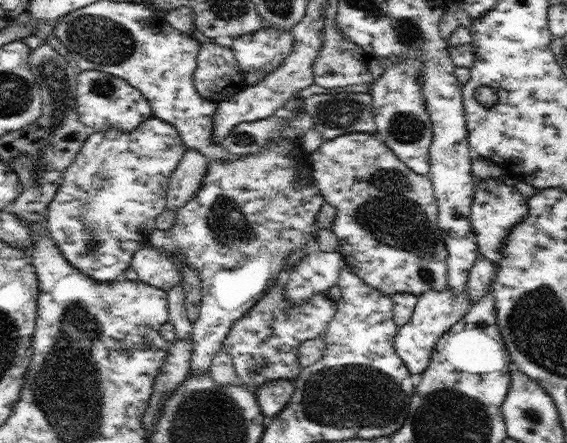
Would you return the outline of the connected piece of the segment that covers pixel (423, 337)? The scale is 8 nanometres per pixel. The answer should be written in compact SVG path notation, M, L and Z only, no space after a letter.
M448 284L444 290L425 290L417 297L417 303L410 320L399 327L393 344L398 356L413 376L419 378L424 374L439 338L452 325L464 318L470 307L471 302L467 287L455 295Z

